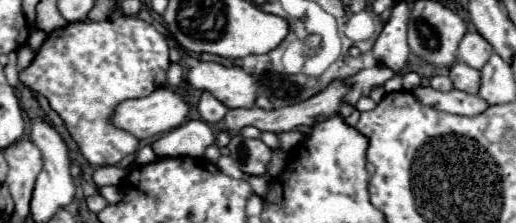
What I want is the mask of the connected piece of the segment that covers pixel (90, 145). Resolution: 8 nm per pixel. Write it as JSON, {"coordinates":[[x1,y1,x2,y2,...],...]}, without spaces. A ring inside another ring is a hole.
{"coordinates":[[137,16,105,22,71,22,47,36,21,80,49,98,51,108,65,120,81,154,93,166,117,164,133,154,139,140,109,124,113,108,127,98,143,98,165,86,169,48,163,34]]}

